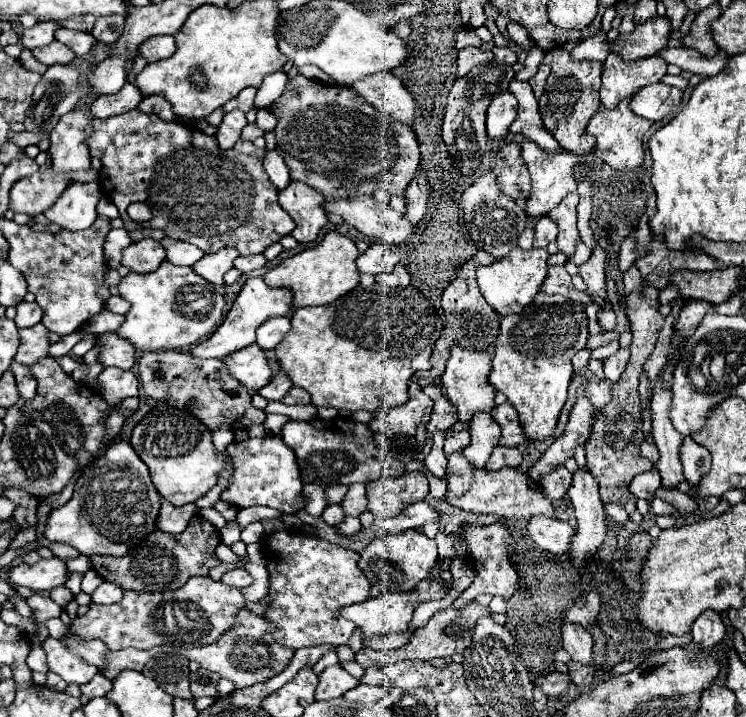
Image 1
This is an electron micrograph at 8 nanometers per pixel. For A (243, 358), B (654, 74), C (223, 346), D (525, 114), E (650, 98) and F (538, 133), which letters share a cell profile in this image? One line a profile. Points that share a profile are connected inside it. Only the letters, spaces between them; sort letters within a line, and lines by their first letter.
A
B
C
D F
E

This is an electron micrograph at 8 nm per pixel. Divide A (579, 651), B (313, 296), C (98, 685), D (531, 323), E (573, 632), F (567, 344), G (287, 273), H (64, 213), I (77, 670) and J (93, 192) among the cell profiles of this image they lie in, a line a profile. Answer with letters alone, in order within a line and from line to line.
A E
B G
C
D F
H J
I

